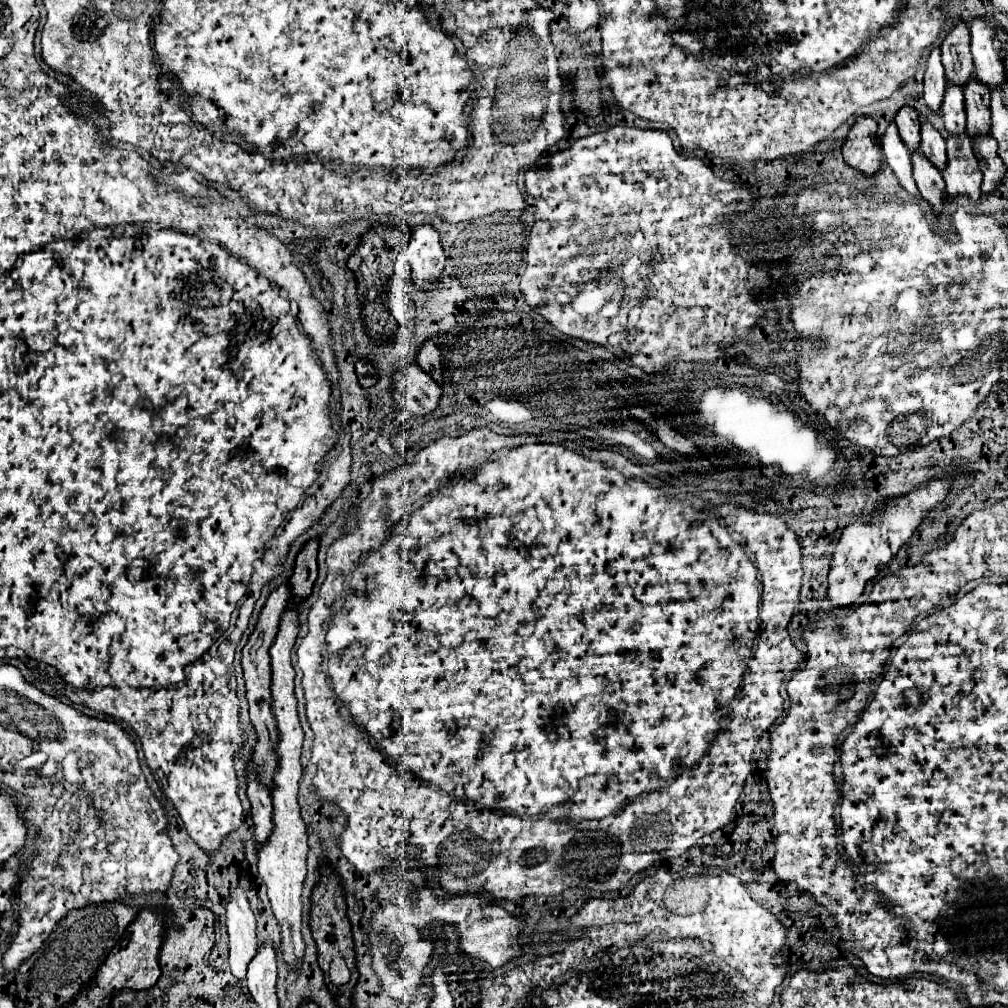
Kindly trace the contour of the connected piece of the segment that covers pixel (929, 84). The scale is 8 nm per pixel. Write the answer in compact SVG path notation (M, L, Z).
M933 48L927 58L927 70L925 70L925 90L923 100L927 108L935 114L941 114L941 100L945 96L945 72L941 64L941 52L939 48Z

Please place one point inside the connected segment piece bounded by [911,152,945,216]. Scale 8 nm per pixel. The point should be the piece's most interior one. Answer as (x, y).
(929, 181)

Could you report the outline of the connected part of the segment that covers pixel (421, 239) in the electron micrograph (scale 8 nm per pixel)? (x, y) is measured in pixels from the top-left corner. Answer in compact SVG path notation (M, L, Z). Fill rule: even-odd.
M419 226L407 246L407 256L413 266L413 282L419 290L433 290L445 268L445 254L439 244L439 234L431 226Z

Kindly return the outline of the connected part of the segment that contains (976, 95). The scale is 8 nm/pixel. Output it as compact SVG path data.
M969 80L963 88L965 94L965 108L967 108L967 136L981 136L981 132L989 132L989 88L983 86L979 80Z

